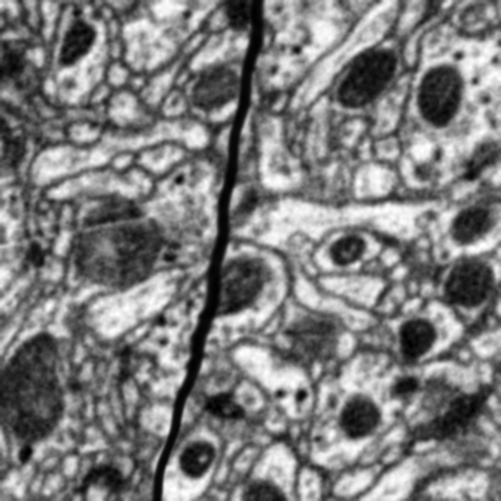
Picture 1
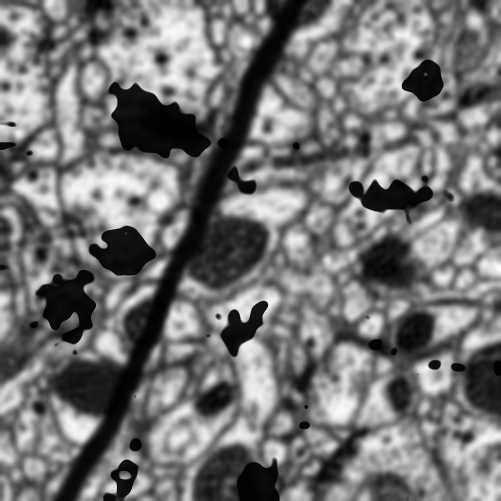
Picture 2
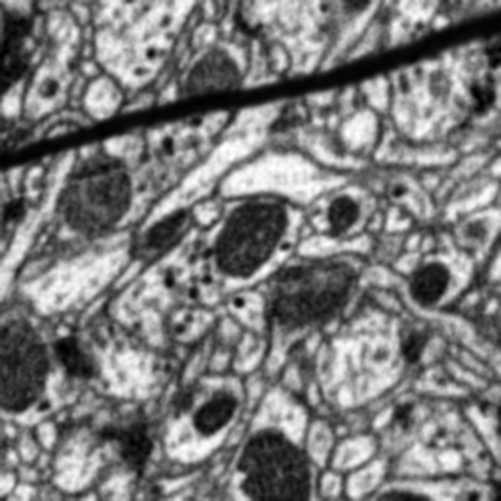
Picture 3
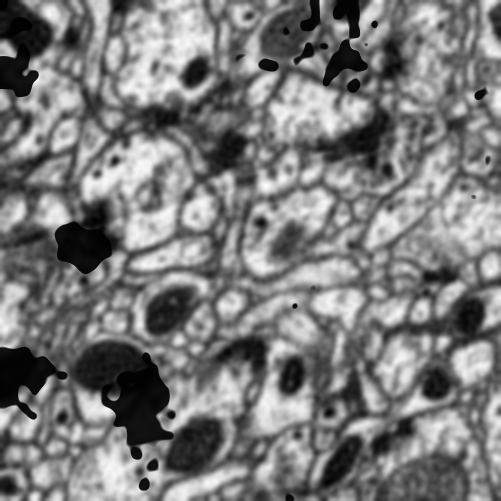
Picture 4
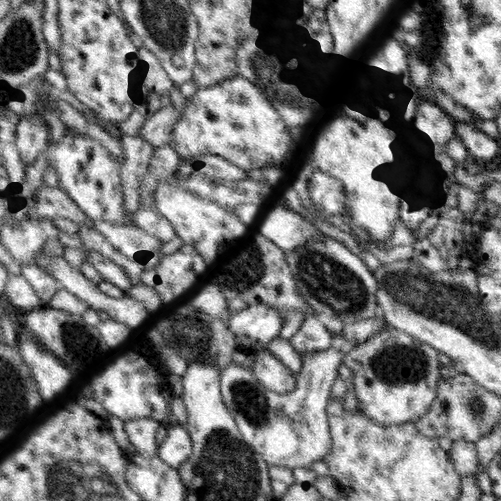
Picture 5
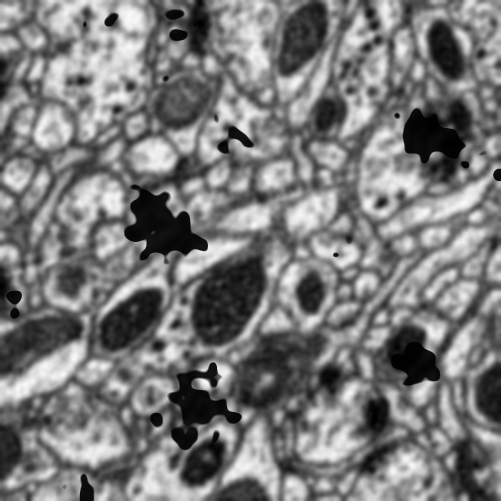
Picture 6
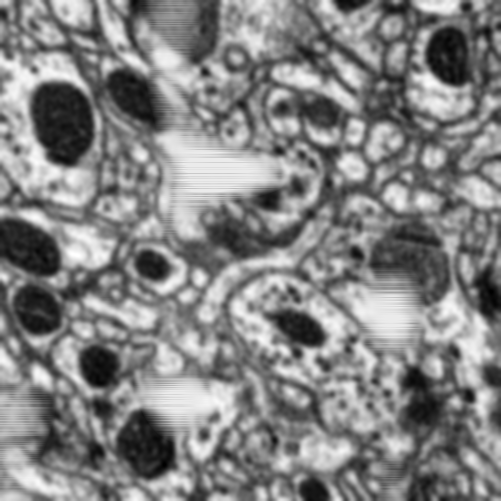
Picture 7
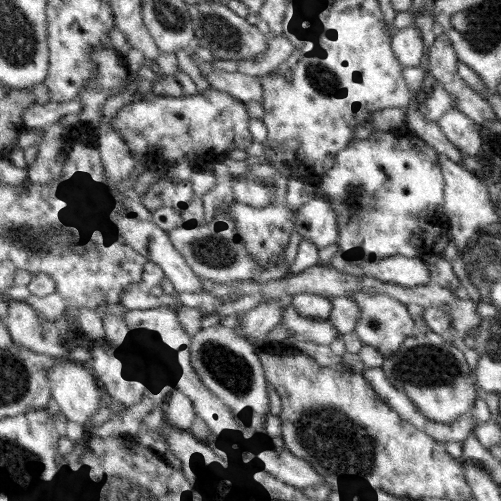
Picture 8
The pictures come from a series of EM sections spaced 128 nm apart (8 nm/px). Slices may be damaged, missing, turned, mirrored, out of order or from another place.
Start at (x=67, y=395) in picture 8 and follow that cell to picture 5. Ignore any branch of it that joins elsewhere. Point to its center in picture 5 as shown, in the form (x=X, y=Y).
(x=52, y=378)

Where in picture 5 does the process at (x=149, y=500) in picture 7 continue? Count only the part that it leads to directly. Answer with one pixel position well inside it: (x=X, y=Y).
(x=155, y=483)

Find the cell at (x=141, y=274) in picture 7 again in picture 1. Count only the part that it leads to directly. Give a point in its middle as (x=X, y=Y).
(x=347, y=252)

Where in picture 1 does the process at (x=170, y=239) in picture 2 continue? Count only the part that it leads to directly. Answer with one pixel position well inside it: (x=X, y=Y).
(x=133, y=185)

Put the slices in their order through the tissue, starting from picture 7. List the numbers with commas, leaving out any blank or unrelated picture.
7, 1, 3, 6, 5, 2, 4, 8

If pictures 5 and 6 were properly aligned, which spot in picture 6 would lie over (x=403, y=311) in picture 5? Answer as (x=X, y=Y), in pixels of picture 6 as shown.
(x=56, y=359)

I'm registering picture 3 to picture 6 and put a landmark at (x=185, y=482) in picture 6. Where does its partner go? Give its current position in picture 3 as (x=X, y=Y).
(x=208, y=416)

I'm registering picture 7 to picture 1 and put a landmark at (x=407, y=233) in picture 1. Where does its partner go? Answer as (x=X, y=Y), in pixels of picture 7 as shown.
(x=97, y=258)

